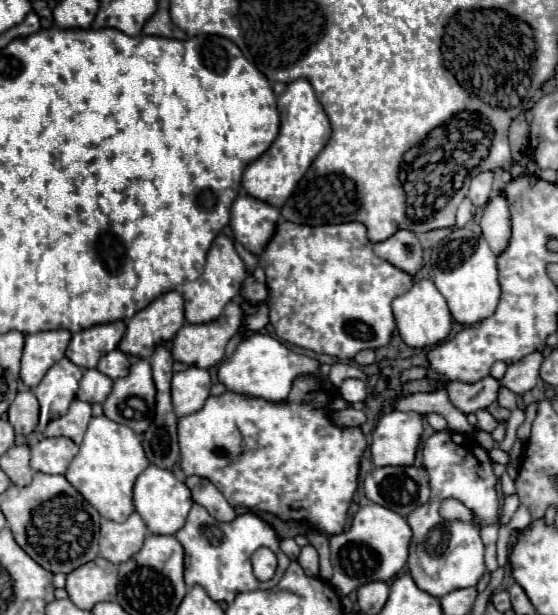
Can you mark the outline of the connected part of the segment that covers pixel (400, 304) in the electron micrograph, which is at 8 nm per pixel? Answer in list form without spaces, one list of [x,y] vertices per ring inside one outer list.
[[[431,279],[417,281],[405,295],[397,297],[393,301],[393,313],[397,319],[397,329],[399,329],[401,339],[411,347],[433,347],[441,343],[449,335],[451,325],[453,325],[447,301]]]

